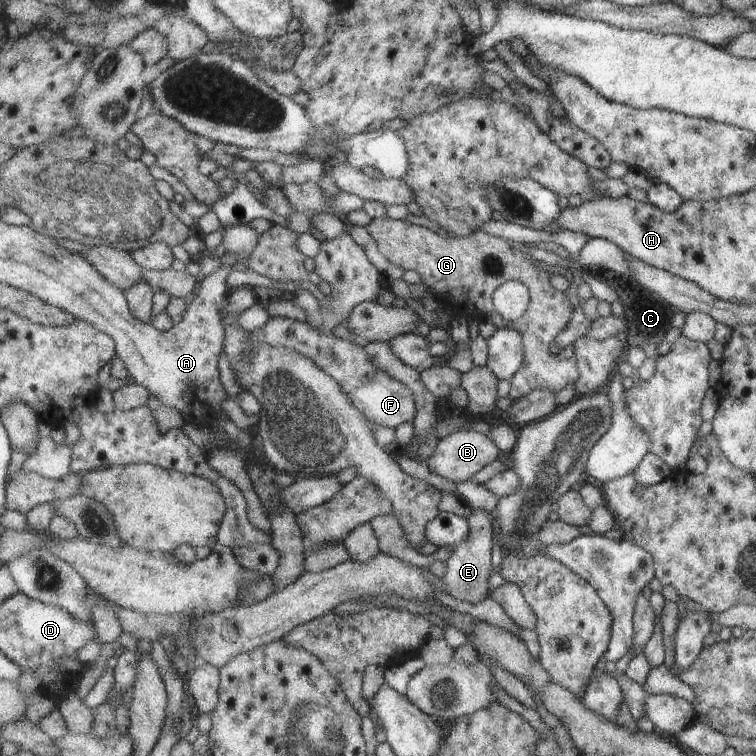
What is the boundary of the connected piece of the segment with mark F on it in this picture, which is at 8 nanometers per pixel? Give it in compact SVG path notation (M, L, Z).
M274 317L249 336L254 345L271 345L294 349L311 358L342 385L352 402L380 427L396 429L406 422L415 422L418 405L414 391L374 364L373 356L364 347L333 335L323 335L316 327L288 317Z

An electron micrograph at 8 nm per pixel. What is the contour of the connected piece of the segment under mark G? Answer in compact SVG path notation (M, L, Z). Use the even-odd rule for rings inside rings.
M378 217L366 226L369 234L377 241L380 252L392 263L402 266L405 270L416 270L428 286L444 305L447 310L454 310L457 316L467 315L471 318L481 316L485 320L494 322L498 330L503 328L519 330L525 340L527 350L527 360L520 369L518 375L512 380L511 398L514 401L524 400L536 389L548 389L558 394L560 390L566 390L568 386L574 386L580 380L577 361L575 357L574 344L569 344L562 349L560 354L555 355L551 351L551 344L554 340L570 326L574 320L574 306L570 298L563 291L557 290L550 282L550 273L538 266L534 266L524 258L522 252L514 250L512 244L506 239L493 236L488 232L476 231L467 237L446 238L424 226L412 224L406 219L394 219L391 217ZM510 281L520 281L528 285L531 290L532 304L528 312L524 314L520 321L509 321L495 305L496 291Z

